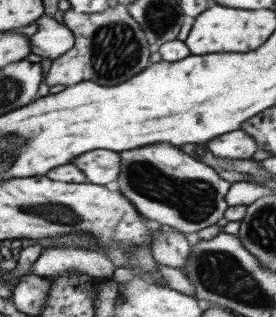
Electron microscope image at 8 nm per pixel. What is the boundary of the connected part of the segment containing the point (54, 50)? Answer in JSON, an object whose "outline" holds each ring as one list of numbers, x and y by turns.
{"outline":[[40,17,38,31,30,37,30,51,38,57,54,59,66,53,73,46,72,32,63,24,58,24,50,17]]}

